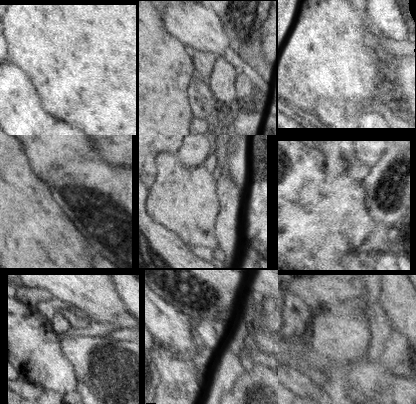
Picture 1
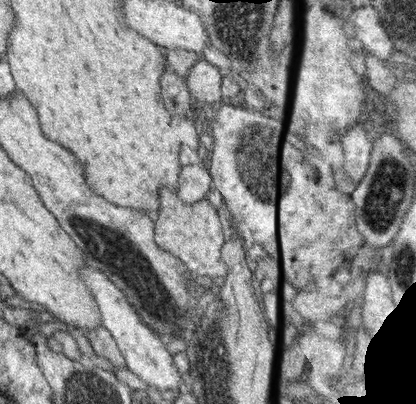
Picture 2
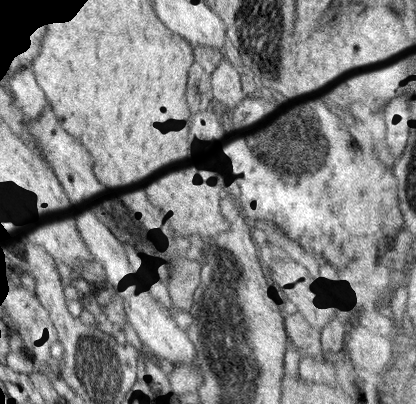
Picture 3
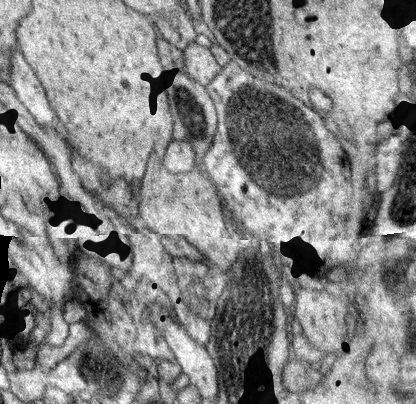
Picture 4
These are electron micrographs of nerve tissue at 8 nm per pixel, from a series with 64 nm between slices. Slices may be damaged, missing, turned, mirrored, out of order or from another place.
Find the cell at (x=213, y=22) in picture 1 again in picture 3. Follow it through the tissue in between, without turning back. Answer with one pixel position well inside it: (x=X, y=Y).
(x=177, y=7)

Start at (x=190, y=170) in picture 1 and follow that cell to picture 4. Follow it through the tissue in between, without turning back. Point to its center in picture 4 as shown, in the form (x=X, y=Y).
(x=185, y=210)

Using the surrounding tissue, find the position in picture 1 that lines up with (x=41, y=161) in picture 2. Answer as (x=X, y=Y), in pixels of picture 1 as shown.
(x=37, y=134)

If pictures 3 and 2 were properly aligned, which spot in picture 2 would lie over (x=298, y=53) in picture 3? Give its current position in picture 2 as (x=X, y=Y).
(x=280, y=49)

